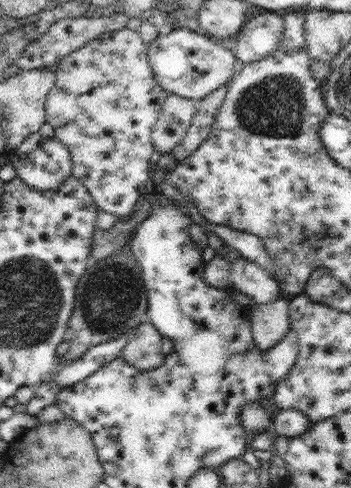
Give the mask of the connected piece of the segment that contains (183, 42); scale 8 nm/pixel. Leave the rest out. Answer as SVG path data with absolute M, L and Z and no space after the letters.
M176 29L174 33L157 36L148 46L149 64L160 87L170 95L197 101L230 83L239 64L230 42L214 42L190 29Z

